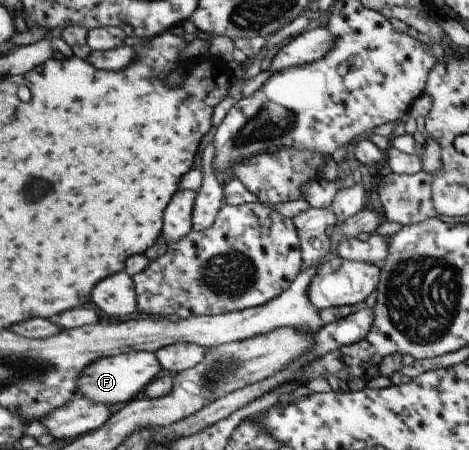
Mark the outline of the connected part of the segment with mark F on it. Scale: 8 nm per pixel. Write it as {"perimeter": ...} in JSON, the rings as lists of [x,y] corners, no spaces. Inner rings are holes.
{"perimeter":[[[129,352],[101,358],[86,368],[81,376],[78,384],[79,390],[76,390],[76,394],[79,397],[92,400],[96,404],[119,408],[130,404],[137,397],[143,396],[145,388],[163,373],[163,366],[158,360],[158,355],[153,352]]]}

